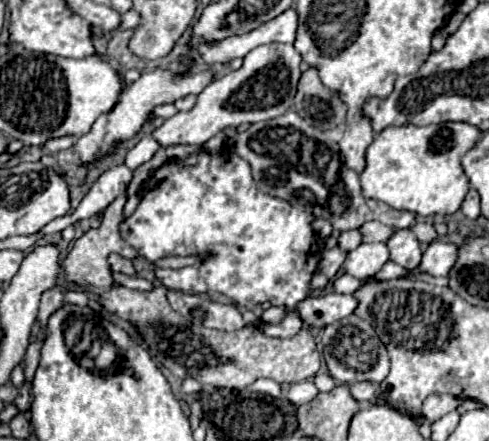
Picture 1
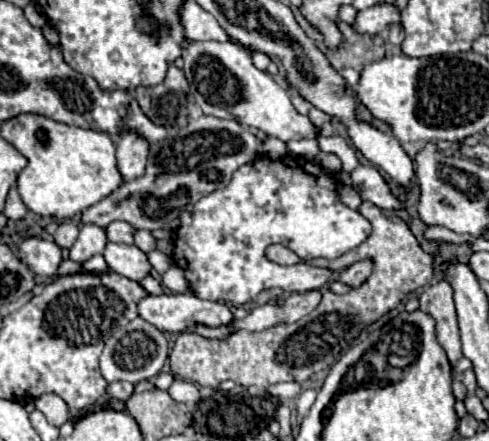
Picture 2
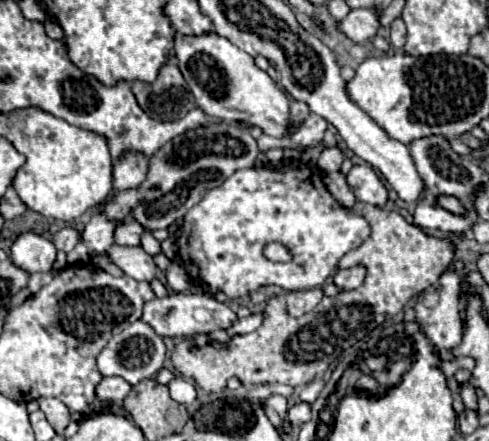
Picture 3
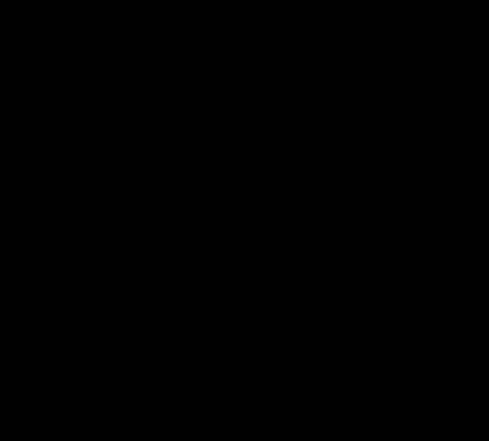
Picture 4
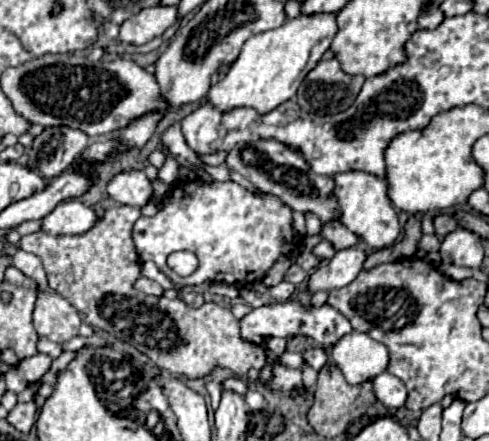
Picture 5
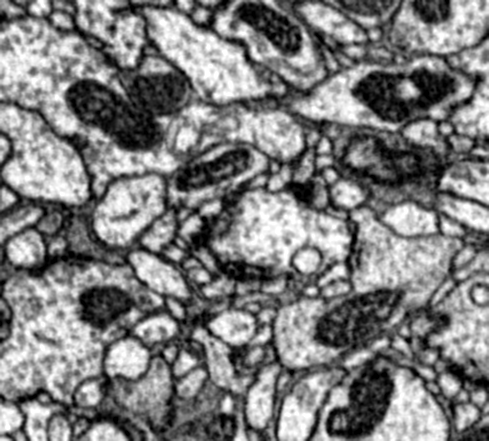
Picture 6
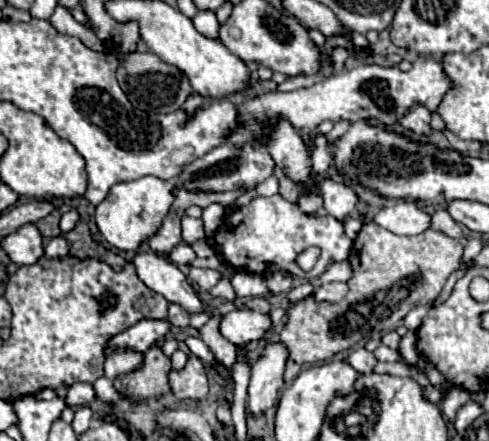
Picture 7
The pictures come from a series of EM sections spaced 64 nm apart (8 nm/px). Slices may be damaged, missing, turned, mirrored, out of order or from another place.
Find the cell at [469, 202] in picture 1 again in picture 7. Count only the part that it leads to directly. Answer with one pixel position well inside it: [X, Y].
[3, 198]

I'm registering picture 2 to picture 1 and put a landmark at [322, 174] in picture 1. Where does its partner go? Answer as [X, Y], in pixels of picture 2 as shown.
[166, 174]

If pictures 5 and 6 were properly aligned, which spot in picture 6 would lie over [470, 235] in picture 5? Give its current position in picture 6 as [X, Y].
[18, 235]

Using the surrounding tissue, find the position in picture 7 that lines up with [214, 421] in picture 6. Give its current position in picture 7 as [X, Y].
[214, 421]

